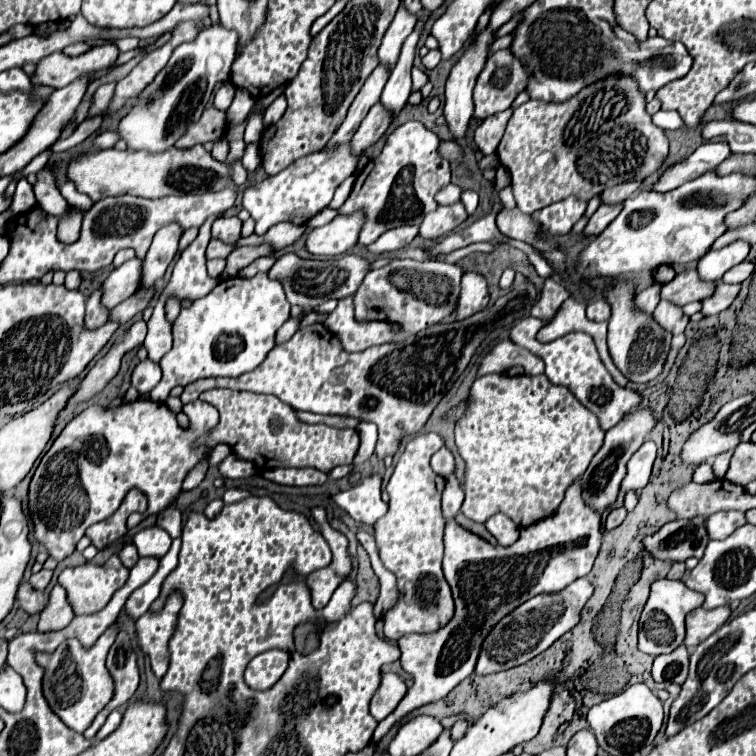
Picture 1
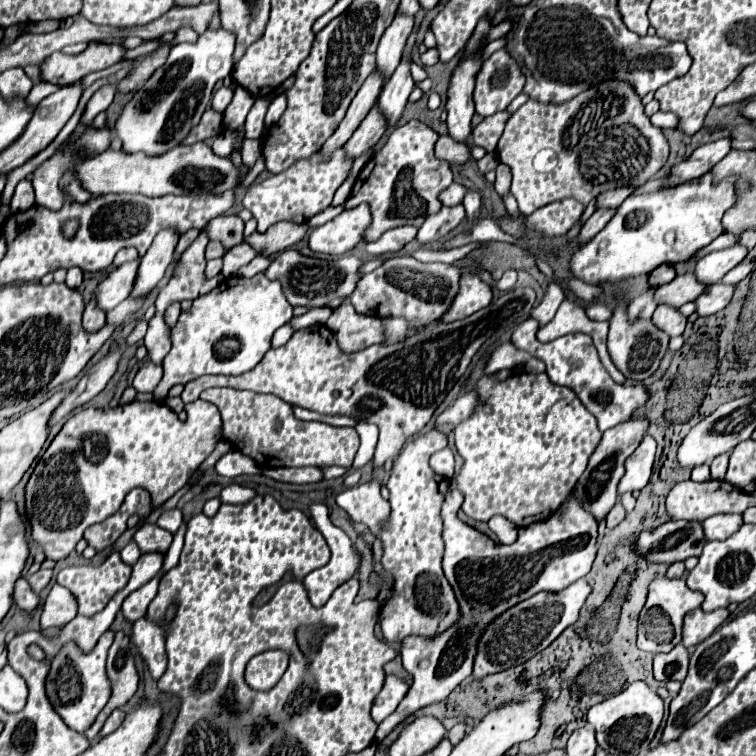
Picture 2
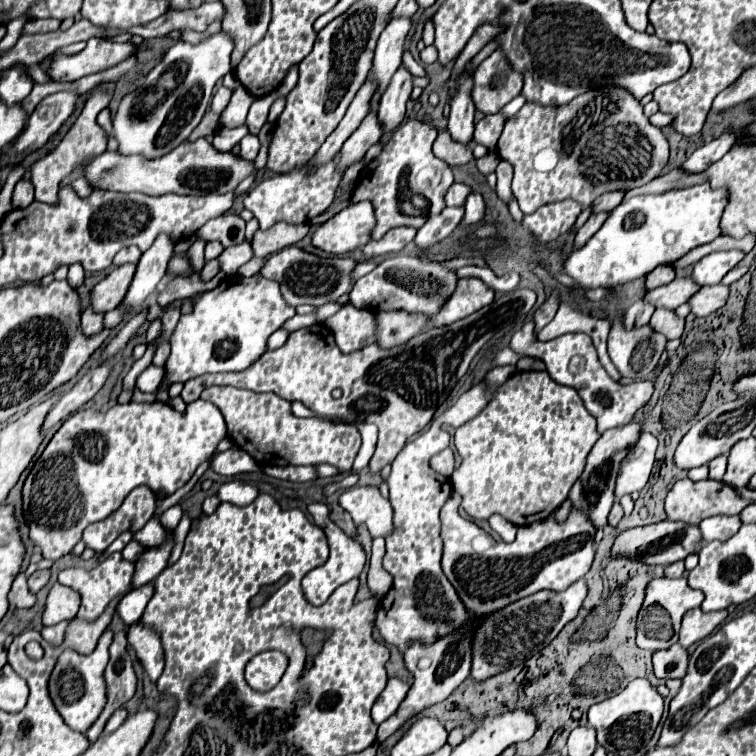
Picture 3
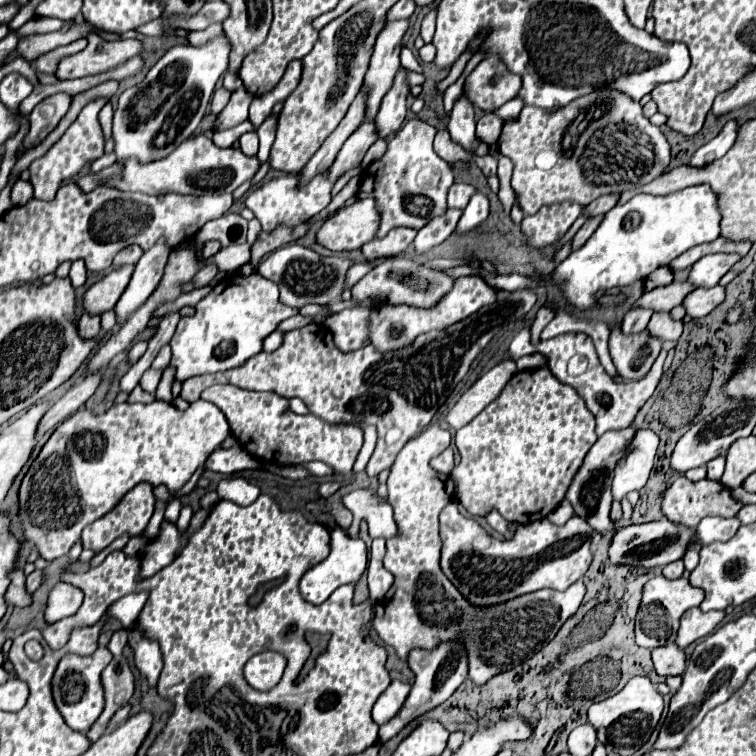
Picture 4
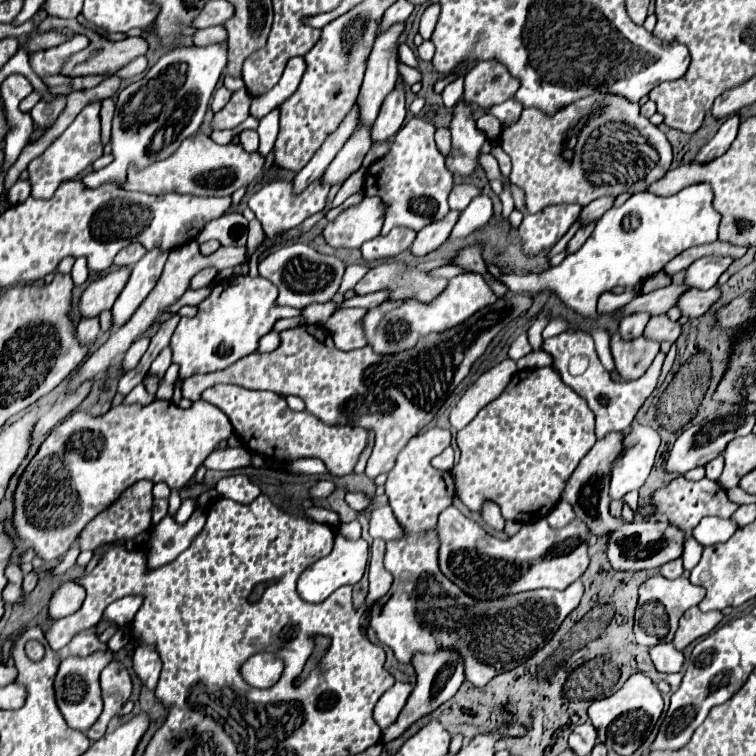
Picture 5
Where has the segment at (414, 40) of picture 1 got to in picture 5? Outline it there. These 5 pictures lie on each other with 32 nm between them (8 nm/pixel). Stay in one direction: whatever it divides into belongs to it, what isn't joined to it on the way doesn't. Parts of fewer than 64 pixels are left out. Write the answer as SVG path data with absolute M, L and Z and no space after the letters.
M396 84L392 94L388 94L388 100L384 100L380 116L376 118L376 122L372 126L372 144L386 142L388 138L392 138L400 130L404 116L406 116L404 88L400 84Z

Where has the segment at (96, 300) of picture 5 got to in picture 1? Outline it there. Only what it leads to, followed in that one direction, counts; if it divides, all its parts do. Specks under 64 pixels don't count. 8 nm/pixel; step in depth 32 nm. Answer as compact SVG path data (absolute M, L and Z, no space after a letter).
M140 258L128 260L124 266L116 268L110 272L110 276L104 280L104 284L100 286L102 290L102 306L112 310L116 304L120 304L122 300L130 298L134 294L134 290L138 288L140 282Z

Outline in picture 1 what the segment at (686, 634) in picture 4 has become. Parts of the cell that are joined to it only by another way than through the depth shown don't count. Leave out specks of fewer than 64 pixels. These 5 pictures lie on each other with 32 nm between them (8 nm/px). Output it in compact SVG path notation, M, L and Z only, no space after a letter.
M720 606L714 610L696 608L686 616L686 638L684 646L698 646L706 640L714 630L718 630L730 618L730 606Z

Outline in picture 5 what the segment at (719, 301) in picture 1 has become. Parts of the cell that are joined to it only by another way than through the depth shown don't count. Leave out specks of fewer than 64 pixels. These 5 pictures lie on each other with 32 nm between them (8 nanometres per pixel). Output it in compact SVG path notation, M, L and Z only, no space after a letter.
M714 286L710 290L696 290L696 288L690 288L686 290L678 302L676 302L676 308L682 312L682 316L686 318L696 318L696 316L702 316L710 306L712 302L720 296L720 290Z

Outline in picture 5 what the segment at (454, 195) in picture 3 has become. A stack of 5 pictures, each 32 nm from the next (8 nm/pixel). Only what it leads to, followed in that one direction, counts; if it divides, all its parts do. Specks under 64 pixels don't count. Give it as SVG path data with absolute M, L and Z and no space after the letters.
M458 184L452 188L452 196L448 198L450 202L450 210L456 210L456 212L464 212L464 208L480 194L480 190L472 184Z

